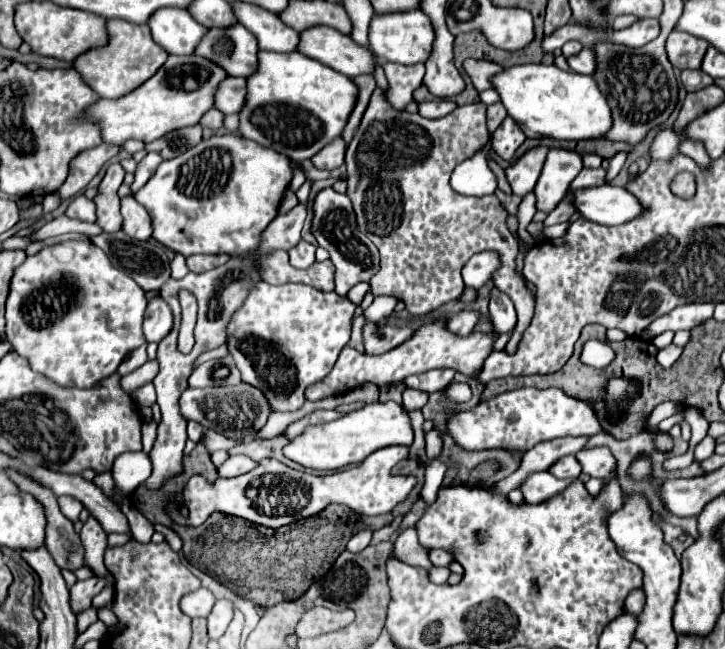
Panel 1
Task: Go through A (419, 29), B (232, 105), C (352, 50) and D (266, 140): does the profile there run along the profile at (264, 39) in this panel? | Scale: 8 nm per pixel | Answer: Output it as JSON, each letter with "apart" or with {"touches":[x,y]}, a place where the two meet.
{"A":"apart","B":"apart","C":{"touches":[298,42]},"D":{"touches":[277,52]}}

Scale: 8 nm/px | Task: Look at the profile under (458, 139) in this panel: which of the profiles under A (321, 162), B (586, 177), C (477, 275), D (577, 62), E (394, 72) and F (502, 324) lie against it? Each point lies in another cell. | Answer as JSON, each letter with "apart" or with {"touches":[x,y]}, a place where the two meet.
{"A":{"touches":[344,154]},"B":"apart","C":{"touches":[478,252]},"D":"apart","E":{"touches":[390,104]},"F":{"touches":[511,302]}}

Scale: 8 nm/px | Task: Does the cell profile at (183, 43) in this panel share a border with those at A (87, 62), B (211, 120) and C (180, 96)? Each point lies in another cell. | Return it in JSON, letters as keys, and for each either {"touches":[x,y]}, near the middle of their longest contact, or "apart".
{"A":{"touches":[155,41]},"B":"apart","C":{"touches":[181,55]}}

